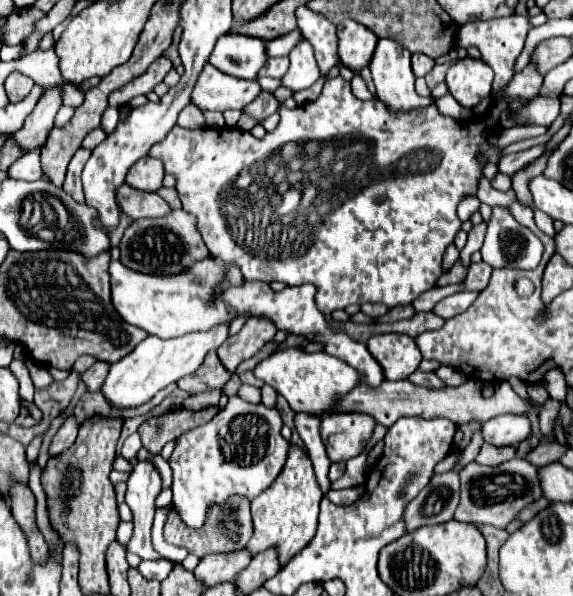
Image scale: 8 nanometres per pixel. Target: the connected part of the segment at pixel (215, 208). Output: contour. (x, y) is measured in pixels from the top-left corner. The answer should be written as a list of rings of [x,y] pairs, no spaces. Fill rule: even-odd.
[[[341,76],[327,80],[323,86],[323,92],[319,94],[319,98],[315,102],[309,104],[301,104],[293,110],[281,108],[281,122],[273,132],[267,132],[265,138],[257,140],[255,136],[251,136],[245,130],[239,128],[197,128],[197,130],[187,130],[181,126],[175,126],[161,142],[153,144],[153,148],[149,150],[149,156],[159,158],[165,164],[165,172],[175,174],[177,178],[177,192],[179,198],[183,202],[185,212],[197,216],[197,228],[211,252],[213,258],[221,258],[223,262],[233,262],[241,268],[245,280],[261,280],[261,282],[273,282],[279,280],[287,286],[299,286],[305,282],[311,282],[317,286],[317,306],[321,308],[323,314],[331,314],[333,310],[341,310],[349,304],[365,304],[365,302],[373,302],[373,304],[385,304],[389,310],[395,306],[409,306],[415,298],[419,298],[423,292],[431,290],[437,286],[439,276],[443,274],[443,254],[445,248],[453,242],[455,234],[461,228],[461,222],[457,218],[457,204],[459,200],[471,192],[475,194],[477,190],[477,180],[481,176],[481,166],[477,162],[477,154],[483,152],[487,160],[497,162],[499,160],[499,150],[491,148],[487,144],[487,138],[501,130],[501,128],[509,128],[513,126],[513,112],[517,108],[521,108],[523,102],[509,102],[509,100],[499,100],[497,104],[491,106],[491,112],[487,114],[485,120],[479,122],[461,122],[461,120],[453,120],[447,116],[441,116],[437,112],[437,106],[433,108],[425,108],[425,112],[403,112],[401,116],[393,116],[393,112],[385,112],[385,104],[381,104],[381,100],[373,98],[373,100],[359,100],[351,94],[351,86],[347,80],[343,80]],[[285,172],[291,172],[287,176],[289,188],[295,188],[297,192],[301,192],[301,202],[297,204],[297,210],[293,210],[291,214],[277,214],[279,206],[283,204],[283,196],[285,196]],[[307,188],[315,190],[315,196],[307,196],[307,200],[303,200],[303,196],[307,194]]]

